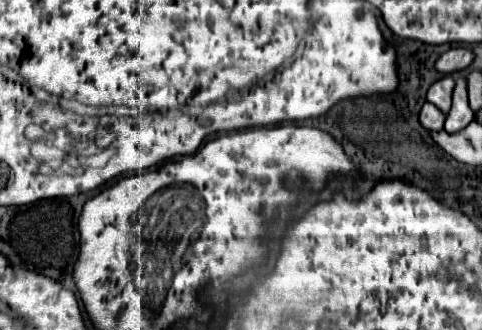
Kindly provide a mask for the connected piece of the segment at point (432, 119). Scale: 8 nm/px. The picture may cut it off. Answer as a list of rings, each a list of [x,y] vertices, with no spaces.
[[[425,102],[421,108],[421,114],[419,114],[419,122],[427,130],[443,130],[445,114],[441,110],[437,110],[437,106],[433,106],[431,102]]]

